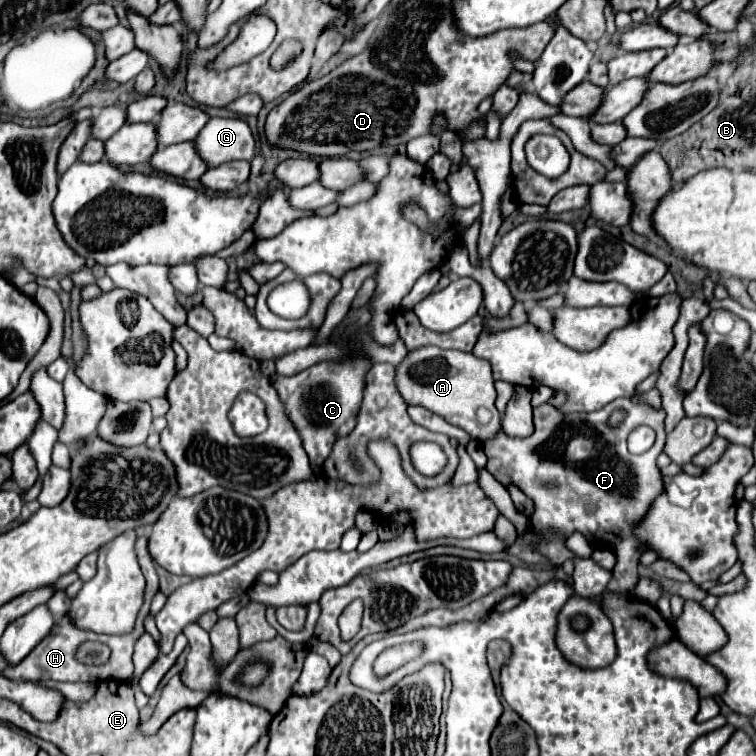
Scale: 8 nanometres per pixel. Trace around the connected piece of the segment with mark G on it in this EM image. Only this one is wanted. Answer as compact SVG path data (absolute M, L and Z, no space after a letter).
M214 117L194 143L202 159L208 161L208 167L218 167L234 159L252 161L256 153L252 129L238 117Z

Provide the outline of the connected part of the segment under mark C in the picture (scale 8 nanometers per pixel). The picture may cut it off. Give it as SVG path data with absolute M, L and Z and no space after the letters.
M354 357L344 363L318 363L294 377L280 377L280 381L274 383L286 405L286 413L290 413L290 419L300 433L304 451L308 453L314 471L322 469L334 439L338 435L352 433L360 409L366 369L370 369L370 361L364 357Z

